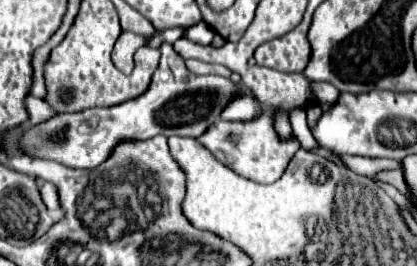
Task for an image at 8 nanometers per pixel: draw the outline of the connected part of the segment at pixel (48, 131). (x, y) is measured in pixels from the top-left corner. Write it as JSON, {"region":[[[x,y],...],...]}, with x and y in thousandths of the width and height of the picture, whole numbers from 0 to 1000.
{"region":[[[386,165],[386,233],[381,256],[372,263],[357,331],[348,338],[348,353],[305,376],[285,398],[266,398],[266,406],[218,406],[218,414],[199,414],[199,421],[180,421],[180,429],[132,429],[108,459],[94,459],[84,474],[74,474],[70,489],[55,489],[46,526],[41,526],[41,556],[50,579],[74,579],[79,594],[98,594],[98,602],[132,602],[161,632],[233,632],[237,617],[247,617],[271,564],[290,541],[290,534],[324,534],[324,526],[357,526],[376,504],[391,511],[458,511],[472,519],[477,504],[487,504],[487,489],[496,474],[506,474],[506,459],[525,451],[525,414],[535,414],[535,398],[544,398],[544,383],[554,376],[554,361],[573,338],[573,323],[564,323],[549,293],[530,293],[530,286],[468,286],[444,256],[444,233],[429,203],[415,195],[410,165]]]}

